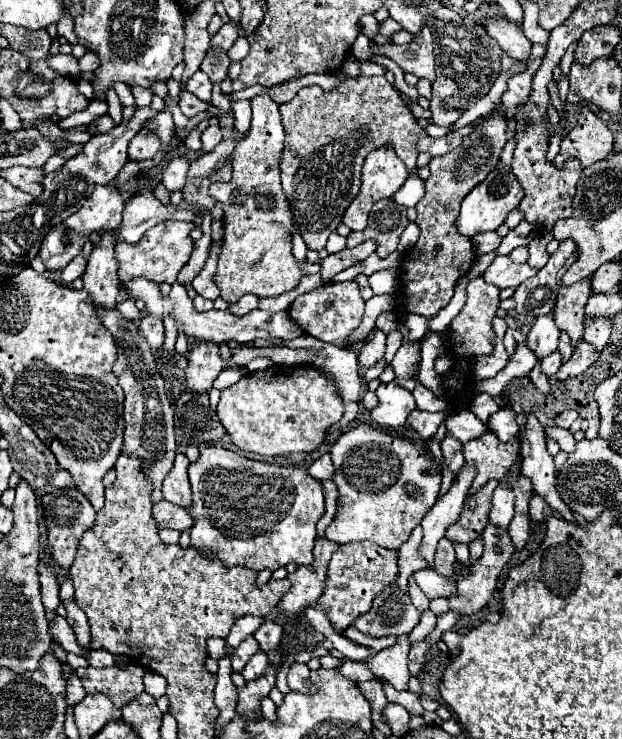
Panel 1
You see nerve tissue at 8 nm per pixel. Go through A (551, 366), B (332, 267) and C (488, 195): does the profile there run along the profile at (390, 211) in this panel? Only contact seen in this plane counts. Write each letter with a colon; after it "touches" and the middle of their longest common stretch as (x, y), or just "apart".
A: apart
B: touches (363, 242)
C: apart

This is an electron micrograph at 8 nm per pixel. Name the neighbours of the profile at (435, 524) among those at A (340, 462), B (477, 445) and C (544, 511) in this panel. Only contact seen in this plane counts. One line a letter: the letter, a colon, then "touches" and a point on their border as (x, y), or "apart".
A: touches (428, 510)
B: touches (473, 476)
C: apart

